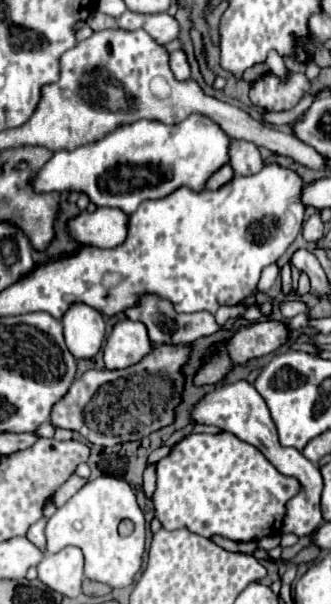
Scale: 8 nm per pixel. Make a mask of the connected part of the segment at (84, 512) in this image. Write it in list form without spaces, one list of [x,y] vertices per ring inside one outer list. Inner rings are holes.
[[[99,476],[89,480],[73,498],[57,508],[47,522],[45,534],[47,552],[59,552],[59,548],[69,544],[79,546],[85,554],[85,576],[105,582],[111,588],[129,586],[141,568],[141,558],[145,552],[145,520],[135,502],[135,492],[121,478]],[[123,518],[129,518],[135,524],[135,532],[125,538],[117,532],[117,526]]]

